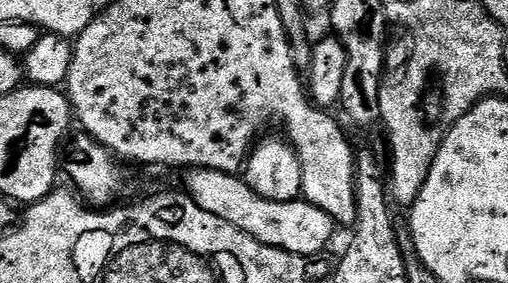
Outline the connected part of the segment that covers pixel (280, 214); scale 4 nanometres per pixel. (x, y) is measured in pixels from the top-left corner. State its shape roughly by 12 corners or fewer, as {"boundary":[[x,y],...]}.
{"boundary":[[192,168],[186,195],[265,246],[314,258],[335,219],[302,198]]}

